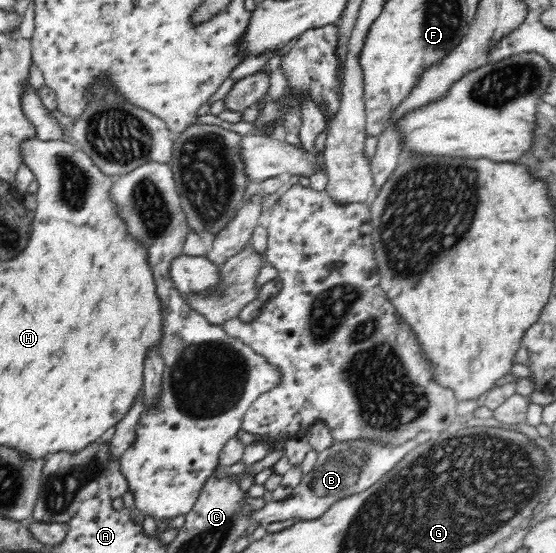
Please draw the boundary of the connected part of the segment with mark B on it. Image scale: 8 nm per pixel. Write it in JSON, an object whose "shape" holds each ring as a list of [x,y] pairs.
{"shape":[[[414,439],[397,447],[384,447],[368,441],[334,442],[329,449],[318,454],[313,469],[302,477],[300,485],[286,501],[266,503],[261,509],[251,511],[249,520],[253,525],[266,526],[288,519],[294,521],[320,519],[339,501],[369,490],[416,447]]]}

